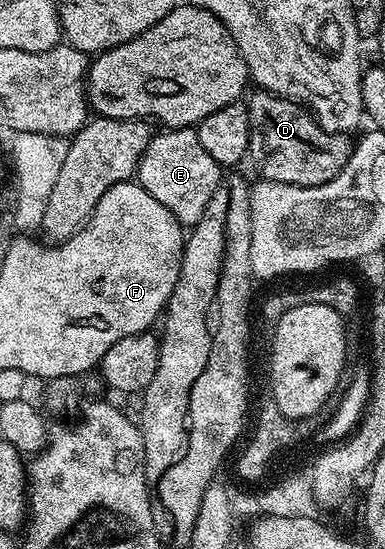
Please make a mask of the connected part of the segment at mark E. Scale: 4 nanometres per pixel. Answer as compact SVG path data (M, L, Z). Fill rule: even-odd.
M166 128L161 132L163 134L155 133L151 137L138 165L136 181L148 196L156 196L156 200L160 200L183 227L192 228L200 216L204 216L204 208L208 208L212 192L216 192L222 182L224 170L212 156L208 156L204 144L200 144L197 129Z

